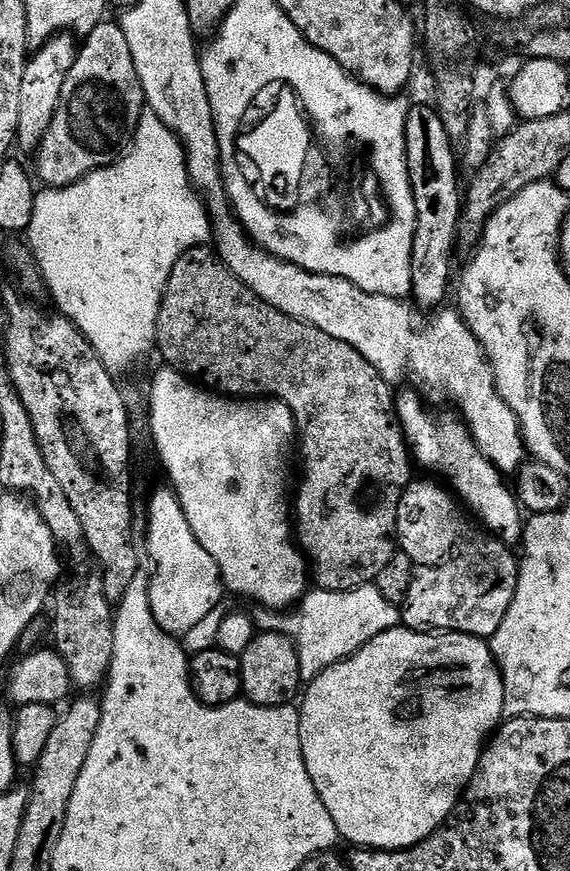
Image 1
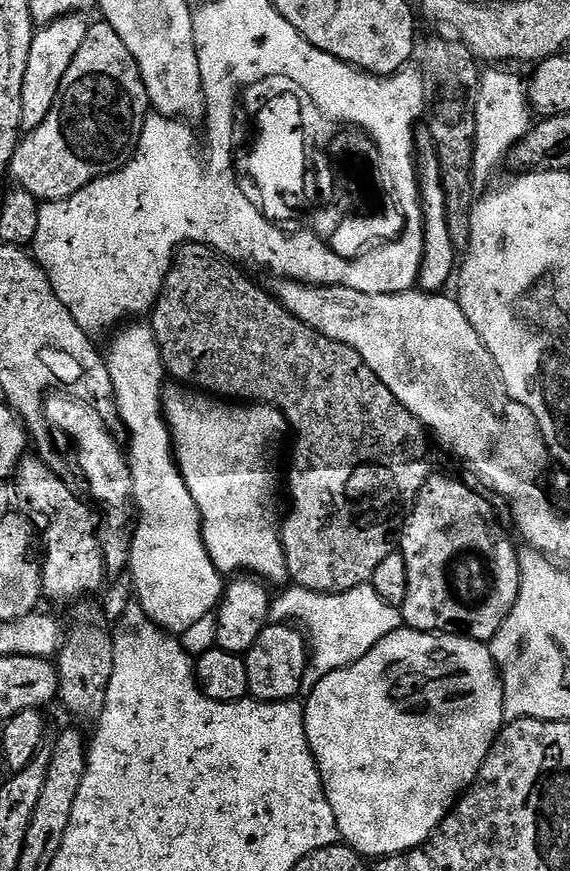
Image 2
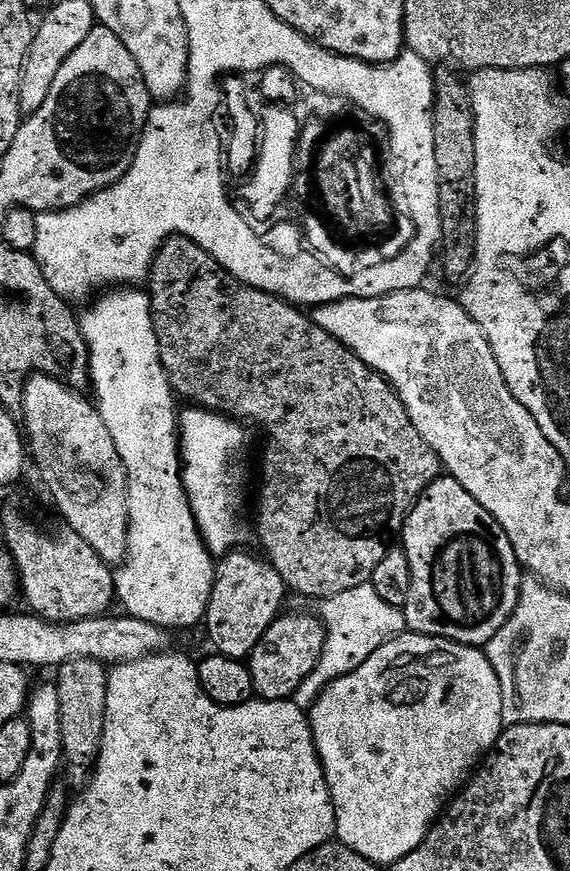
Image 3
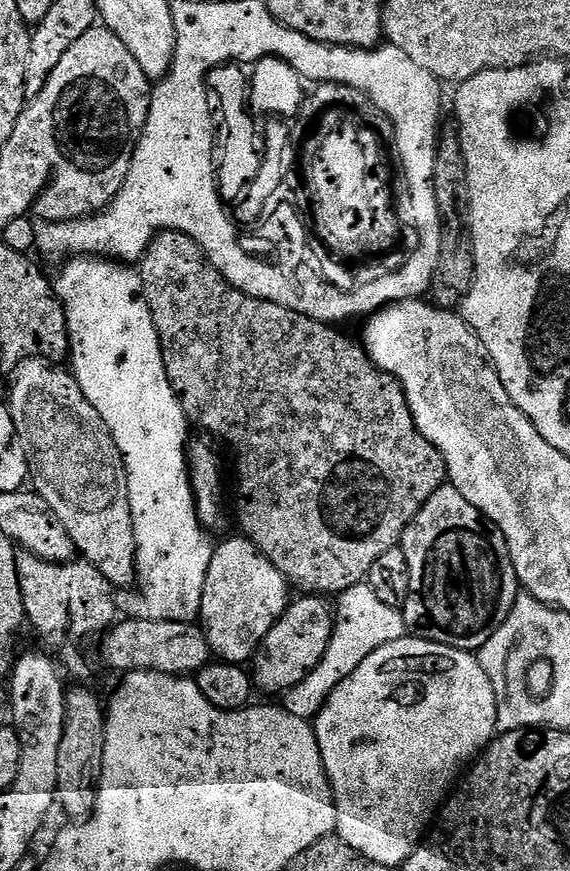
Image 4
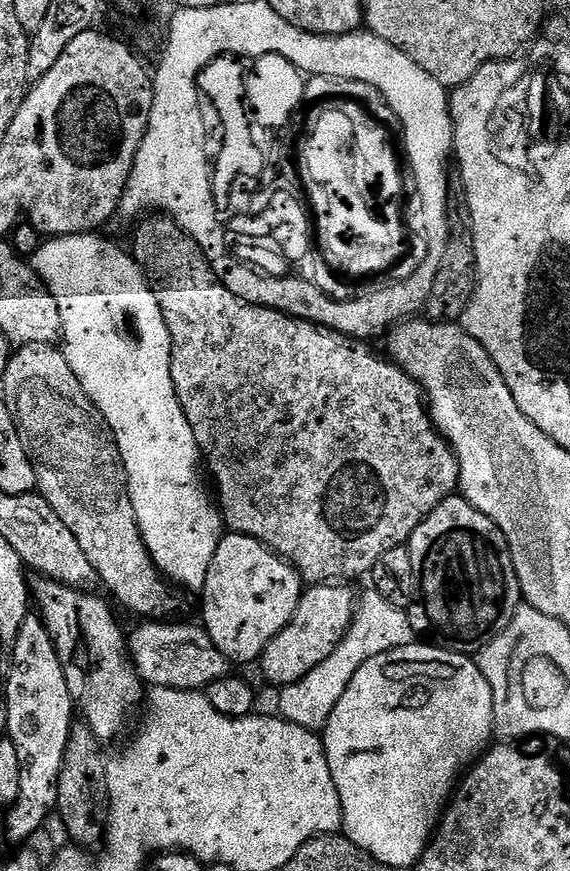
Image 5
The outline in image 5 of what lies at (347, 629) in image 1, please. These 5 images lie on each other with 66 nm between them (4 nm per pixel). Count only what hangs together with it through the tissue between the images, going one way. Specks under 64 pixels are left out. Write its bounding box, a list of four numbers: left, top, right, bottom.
[279,590,414,730]

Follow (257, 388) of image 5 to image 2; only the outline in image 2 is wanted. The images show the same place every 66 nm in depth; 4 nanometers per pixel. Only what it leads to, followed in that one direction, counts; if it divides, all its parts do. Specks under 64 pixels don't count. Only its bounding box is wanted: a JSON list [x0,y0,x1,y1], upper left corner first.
[150,243,434,592]

